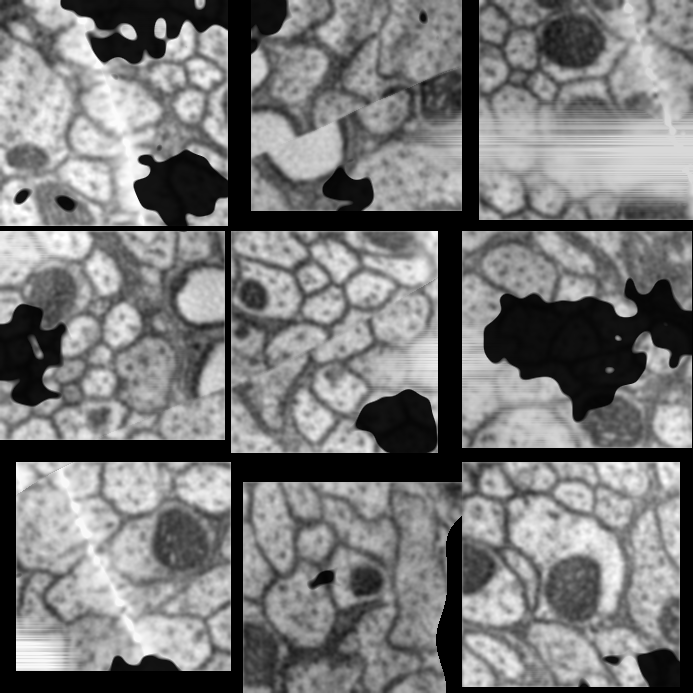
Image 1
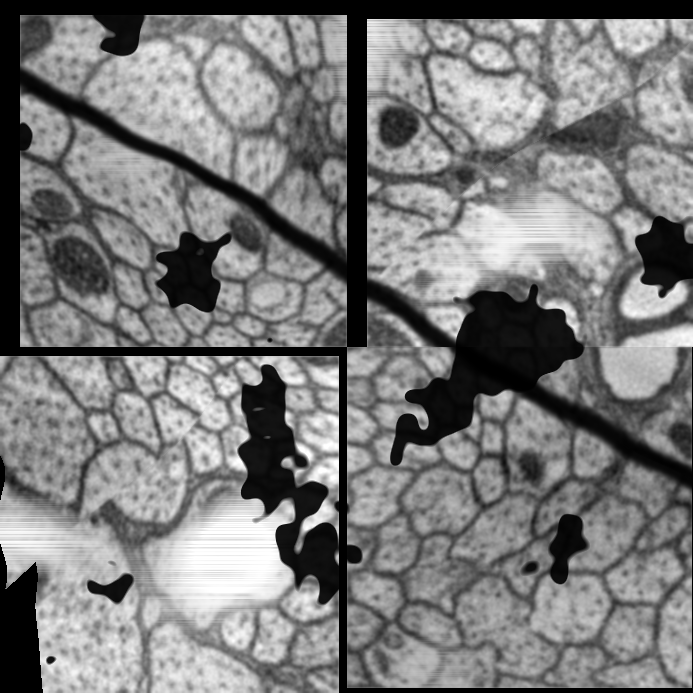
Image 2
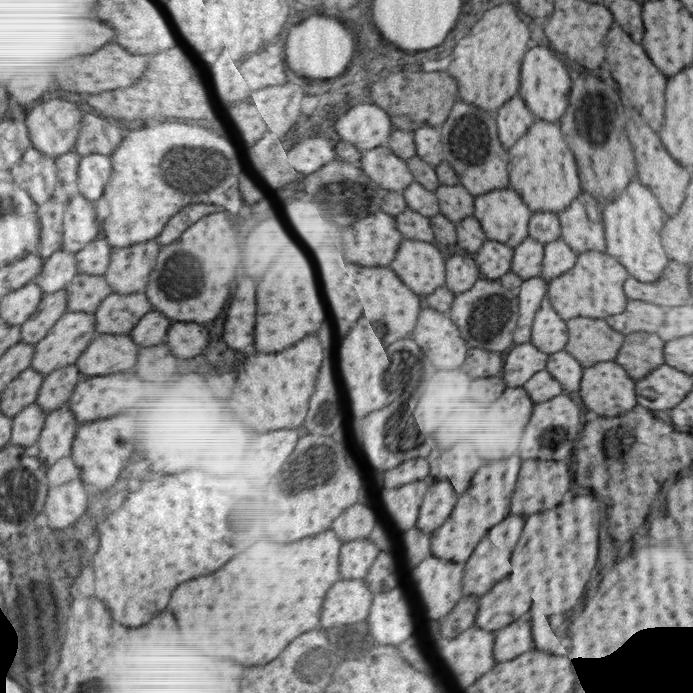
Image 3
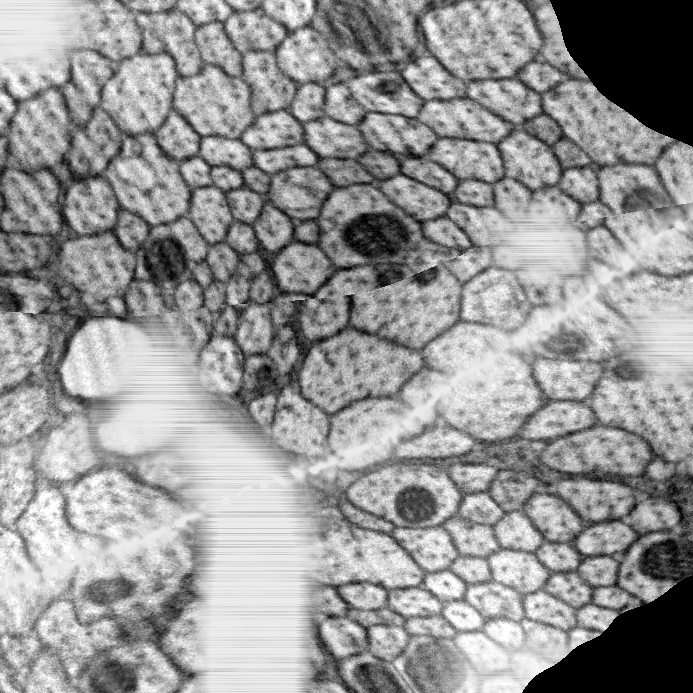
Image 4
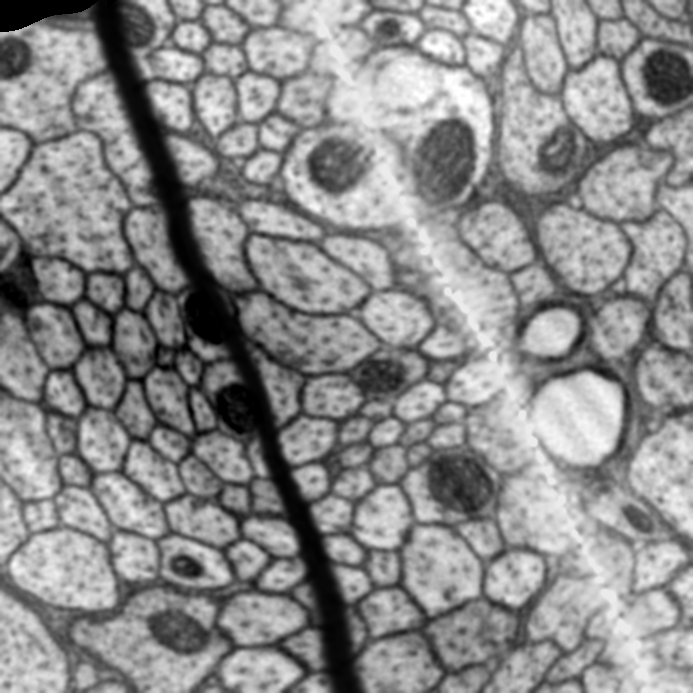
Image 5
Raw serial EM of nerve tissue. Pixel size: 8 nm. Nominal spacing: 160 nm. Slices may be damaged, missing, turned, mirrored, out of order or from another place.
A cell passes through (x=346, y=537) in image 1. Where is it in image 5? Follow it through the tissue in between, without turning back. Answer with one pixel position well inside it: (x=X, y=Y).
(x=648, y=24)

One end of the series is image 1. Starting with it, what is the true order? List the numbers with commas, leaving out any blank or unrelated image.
1, 3, 5, 4, 2

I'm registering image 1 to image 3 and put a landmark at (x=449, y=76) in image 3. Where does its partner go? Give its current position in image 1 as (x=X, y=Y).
(x=160, y=404)

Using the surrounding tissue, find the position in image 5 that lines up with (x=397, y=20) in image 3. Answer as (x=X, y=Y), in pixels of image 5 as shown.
(x=571, y=400)

